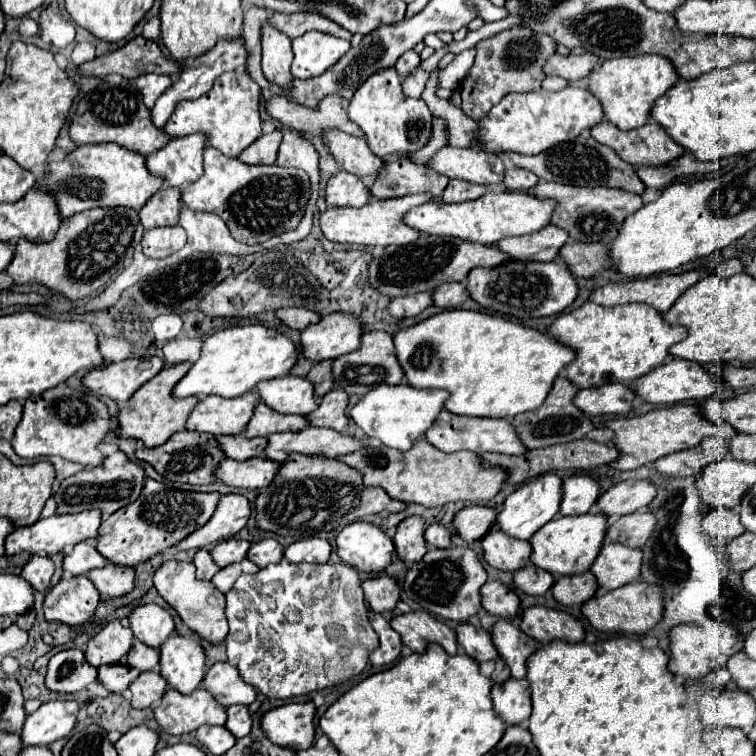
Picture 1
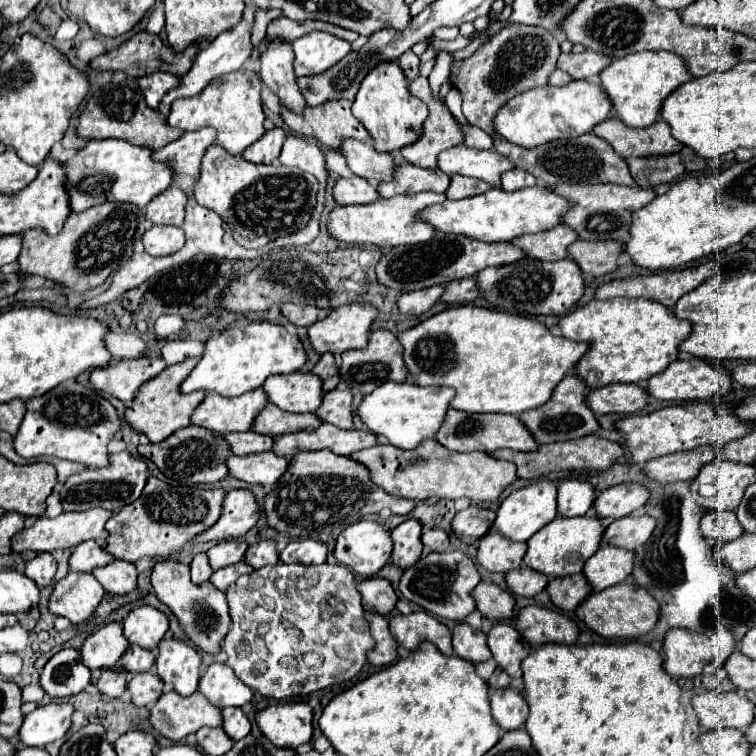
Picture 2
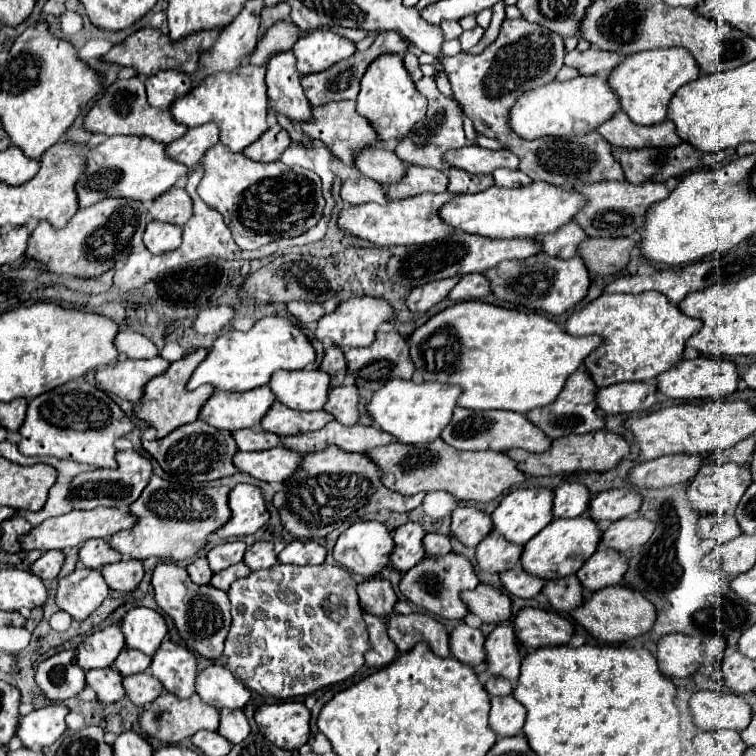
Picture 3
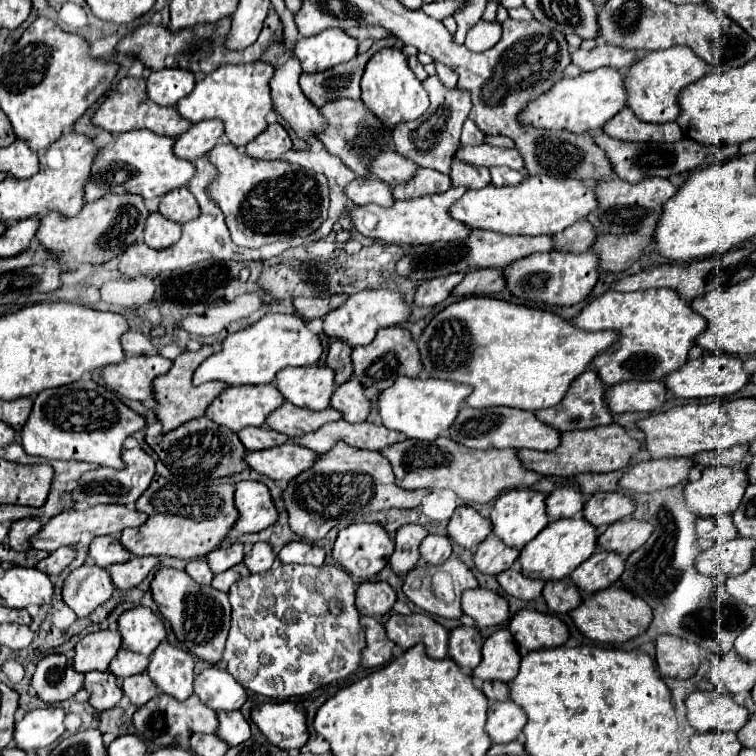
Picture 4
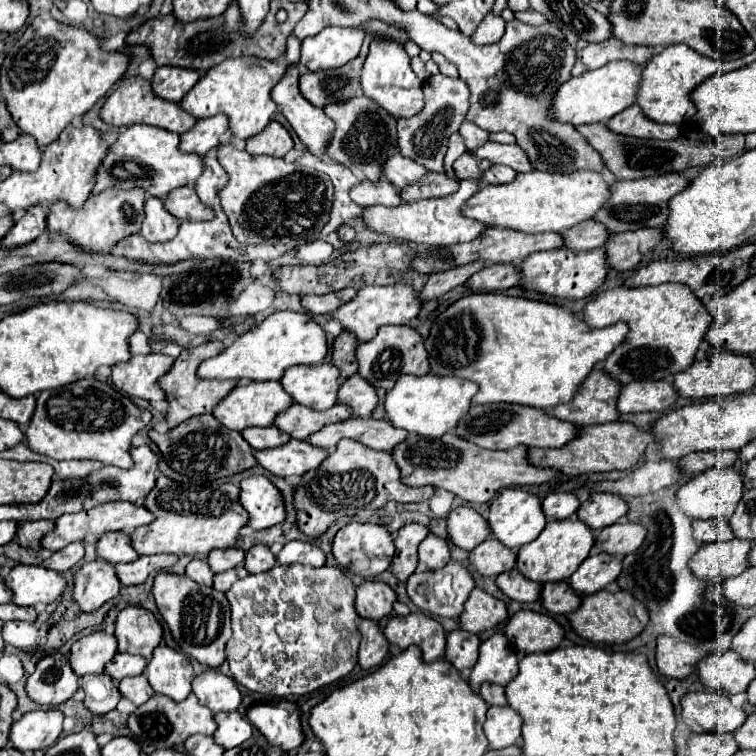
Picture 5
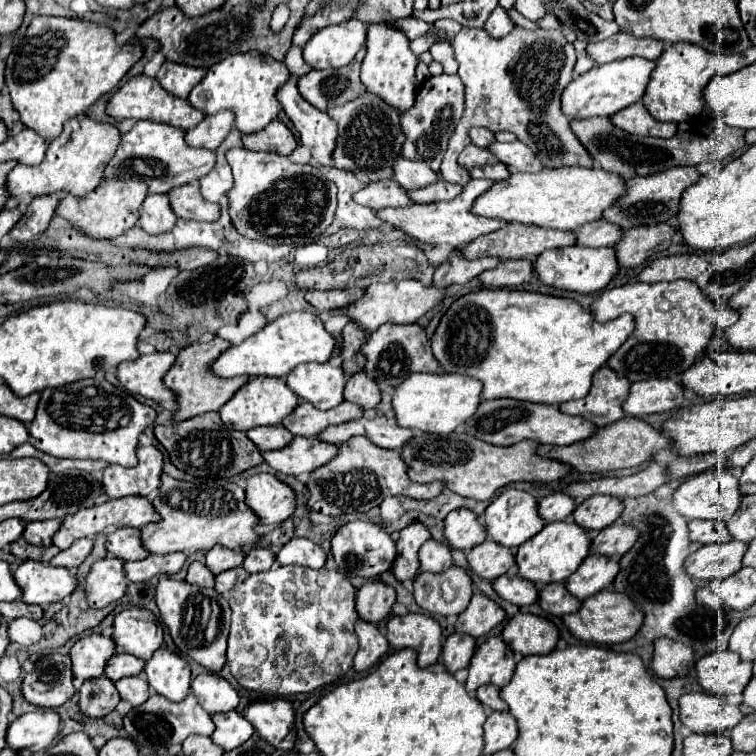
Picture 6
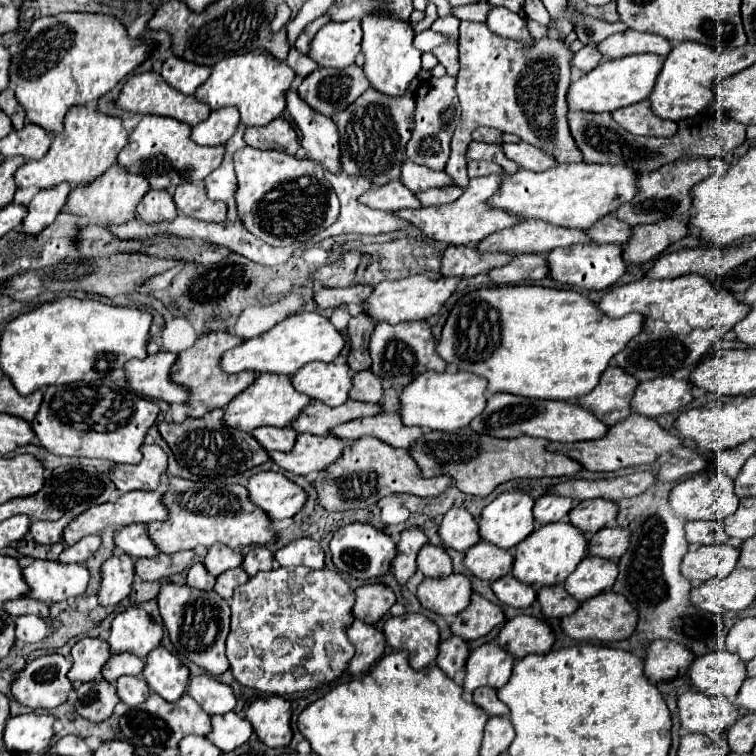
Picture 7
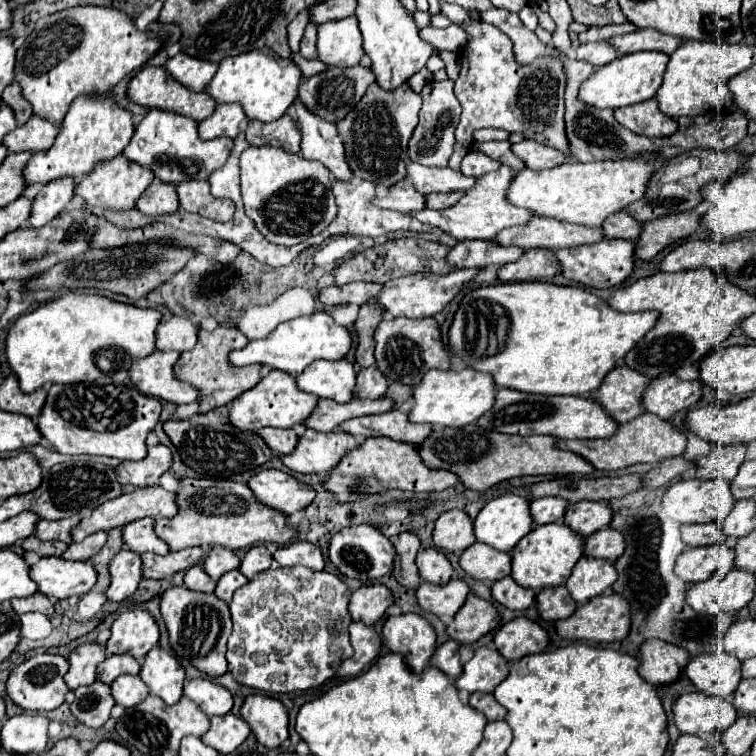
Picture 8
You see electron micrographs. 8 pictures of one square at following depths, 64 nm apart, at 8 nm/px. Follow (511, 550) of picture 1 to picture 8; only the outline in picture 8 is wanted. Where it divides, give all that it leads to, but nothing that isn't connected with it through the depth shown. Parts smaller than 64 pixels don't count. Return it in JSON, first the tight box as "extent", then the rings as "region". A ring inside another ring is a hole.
{"extent":[460,542,510,582],"region":[[[474,542],[460,556],[460,568],[474,580],[496,582],[510,576],[510,554],[498,552],[488,544]]]}

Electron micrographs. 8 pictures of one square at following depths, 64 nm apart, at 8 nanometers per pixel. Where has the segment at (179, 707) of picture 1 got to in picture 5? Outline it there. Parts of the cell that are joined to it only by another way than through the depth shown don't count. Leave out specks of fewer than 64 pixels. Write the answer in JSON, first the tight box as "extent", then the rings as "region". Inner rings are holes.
{"extent":[128,694,216,752],"region":[[[154,694],[146,704],[138,706],[130,718],[128,718],[128,728],[134,736],[134,740],[144,748],[144,752],[158,750],[158,748],[168,748],[168,750],[182,750],[184,740],[190,738],[192,734],[206,734],[212,736],[216,730],[216,722],[212,718],[212,712],[204,708],[194,694],[190,694],[184,702],[174,702],[168,696]]]}

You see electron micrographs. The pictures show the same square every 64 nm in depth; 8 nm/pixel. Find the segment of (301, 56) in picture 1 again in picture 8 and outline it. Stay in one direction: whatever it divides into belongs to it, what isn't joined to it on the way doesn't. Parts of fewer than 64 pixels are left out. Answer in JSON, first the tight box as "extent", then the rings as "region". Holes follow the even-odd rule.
{"extent":[318,16,364,66],"region":[[[356,16],[324,22],[318,26],[318,58],[330,66],[356,66],[364,56],[362,34]]]}

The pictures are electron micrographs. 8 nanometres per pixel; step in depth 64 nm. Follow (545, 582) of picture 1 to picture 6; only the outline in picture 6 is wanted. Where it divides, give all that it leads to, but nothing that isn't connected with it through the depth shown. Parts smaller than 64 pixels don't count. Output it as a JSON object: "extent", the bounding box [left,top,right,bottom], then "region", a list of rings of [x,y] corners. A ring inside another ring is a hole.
{"extent":[494,572,538,606],"region":[[[514,572],[504,574],[500,578],[494,580],[494,590],[498,592],[498,596],[502,596],[506,602],[516,604],[516,606],[528,606],[534,604],[538,598],[538,590],[532,582],[516,576]]]}

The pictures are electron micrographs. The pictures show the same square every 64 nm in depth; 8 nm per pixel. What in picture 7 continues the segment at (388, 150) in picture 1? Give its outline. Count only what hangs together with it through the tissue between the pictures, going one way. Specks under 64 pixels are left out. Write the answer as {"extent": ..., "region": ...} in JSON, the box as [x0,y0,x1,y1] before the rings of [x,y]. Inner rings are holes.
{"extent":[362,10,422,96],"region":[[[378,10],[374,14],[368,14],[362,18],[362,54],[366,56],[364,72],[370,80],[372,88],[376,88],[382,94],[388,96],[402,96],[408,92],[410,80],[420,72],[422,68],[422,50],[414,46],[414,28],[410,20],[400,20],[392,12]]]}

